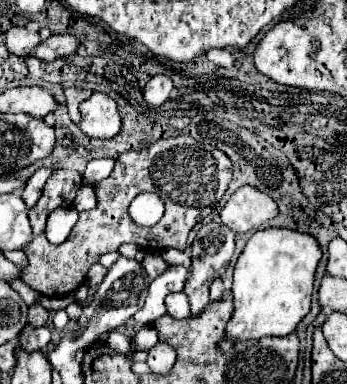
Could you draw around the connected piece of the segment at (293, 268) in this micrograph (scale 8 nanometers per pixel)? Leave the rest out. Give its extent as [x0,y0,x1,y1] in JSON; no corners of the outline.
[219,228,321,352]

